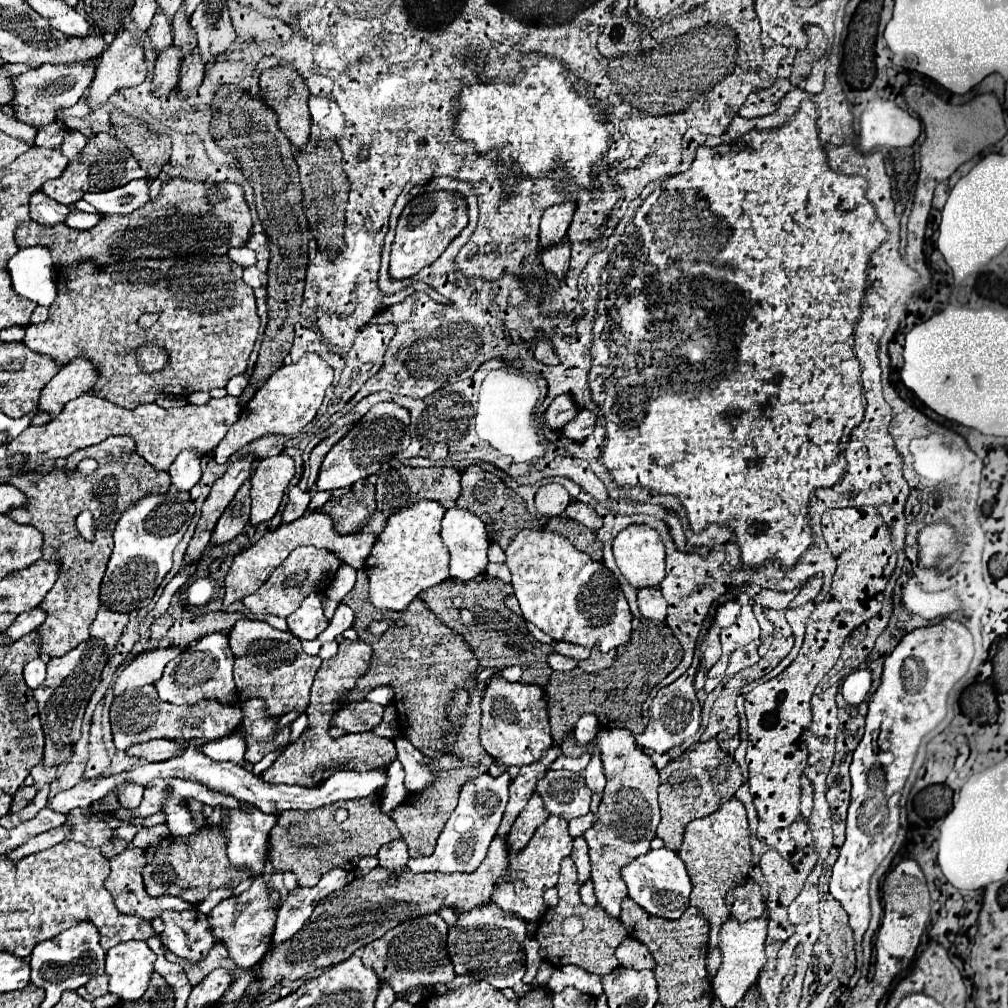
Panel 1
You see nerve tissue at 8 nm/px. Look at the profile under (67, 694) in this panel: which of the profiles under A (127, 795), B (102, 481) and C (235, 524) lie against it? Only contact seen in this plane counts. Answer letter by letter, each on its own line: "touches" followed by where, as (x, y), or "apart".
A: apart
B: touches (71, 648)
C: apart

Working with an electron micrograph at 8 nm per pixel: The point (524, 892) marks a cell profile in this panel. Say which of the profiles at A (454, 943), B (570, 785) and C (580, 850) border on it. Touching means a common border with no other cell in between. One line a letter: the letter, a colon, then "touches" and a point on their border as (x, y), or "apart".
A: touches (510, 911)
B: touches (560, 817)
C: touches (571, 846)

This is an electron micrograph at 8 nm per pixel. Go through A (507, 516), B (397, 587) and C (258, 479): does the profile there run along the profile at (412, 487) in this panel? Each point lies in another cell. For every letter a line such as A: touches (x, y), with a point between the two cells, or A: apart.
A: touches (460, 489)
B: touches (408, 507)
C: apart

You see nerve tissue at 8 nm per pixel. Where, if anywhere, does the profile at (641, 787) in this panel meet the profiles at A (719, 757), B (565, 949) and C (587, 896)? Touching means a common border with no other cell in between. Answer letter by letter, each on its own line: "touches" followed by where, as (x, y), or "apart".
A: touches (657, 801)
B: touches (606, 912)
C: touches (593, 891)

